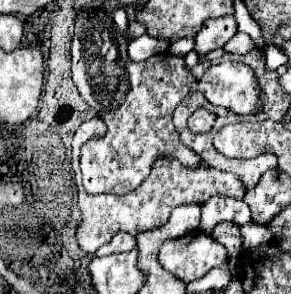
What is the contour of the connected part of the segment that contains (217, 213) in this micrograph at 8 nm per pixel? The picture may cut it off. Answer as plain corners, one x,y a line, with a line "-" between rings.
213,196
205,204
201,204
201,232
211,234
215,224
225,220
243,226
251,220
251,212
243,200
235,200
229,196

